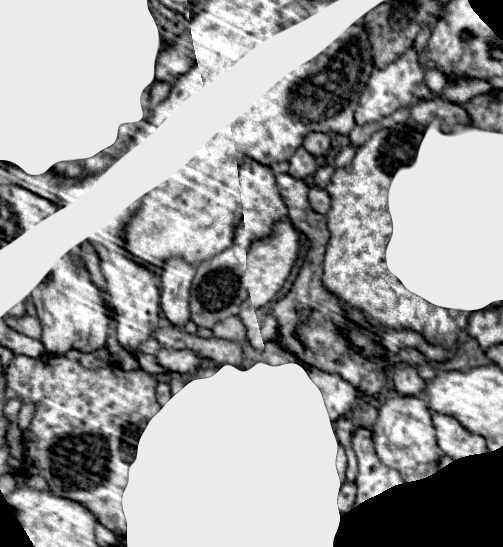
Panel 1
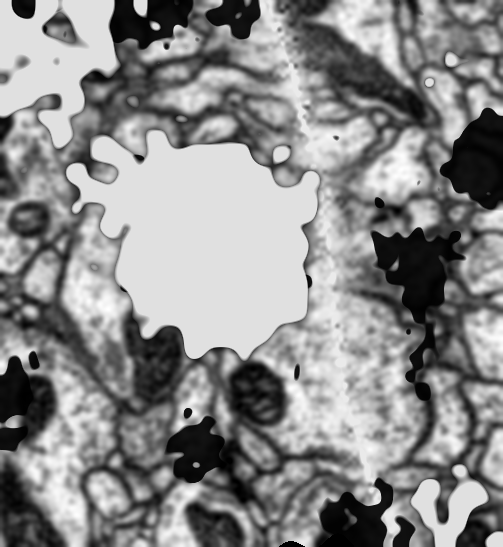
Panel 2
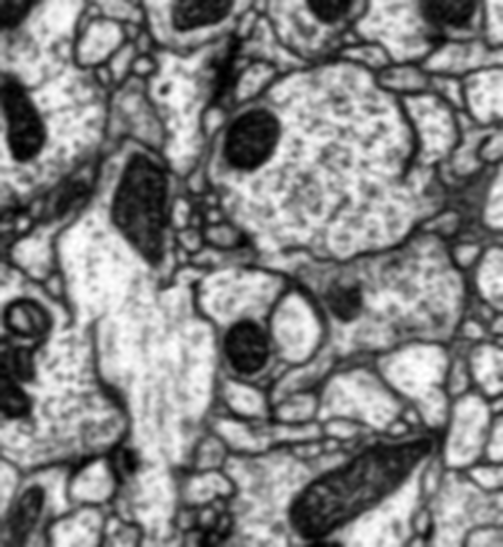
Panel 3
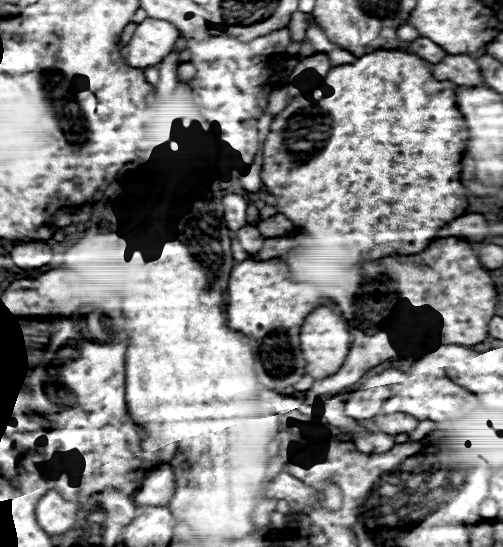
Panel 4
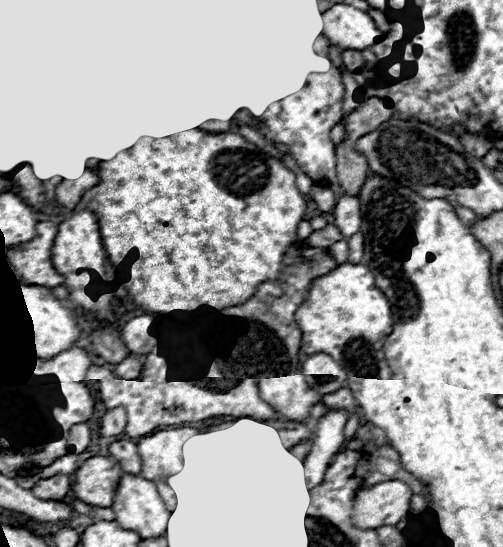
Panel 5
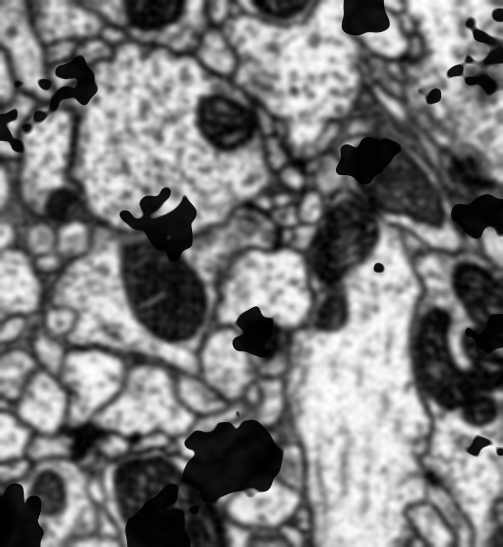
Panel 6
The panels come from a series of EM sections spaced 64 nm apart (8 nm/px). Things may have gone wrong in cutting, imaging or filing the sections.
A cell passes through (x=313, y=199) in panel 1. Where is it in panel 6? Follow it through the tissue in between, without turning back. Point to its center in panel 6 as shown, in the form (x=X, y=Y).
(x=286, y=217)

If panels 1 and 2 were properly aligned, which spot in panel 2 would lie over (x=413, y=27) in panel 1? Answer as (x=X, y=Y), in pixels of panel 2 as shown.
(x=161, y=463)

